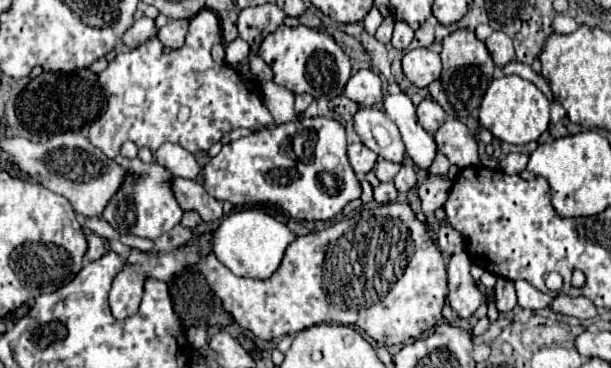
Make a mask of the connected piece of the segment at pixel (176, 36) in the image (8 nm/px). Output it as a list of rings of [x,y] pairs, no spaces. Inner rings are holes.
[[[185,19],[169,21],[165,27],[159,29],[157,37],[159,37],[159,41],[161,41],[165,47],[169,47],[169,49],[179,49],[179,47],[185,43],[187,27],[189,27],[189,21],[185,21]]]

